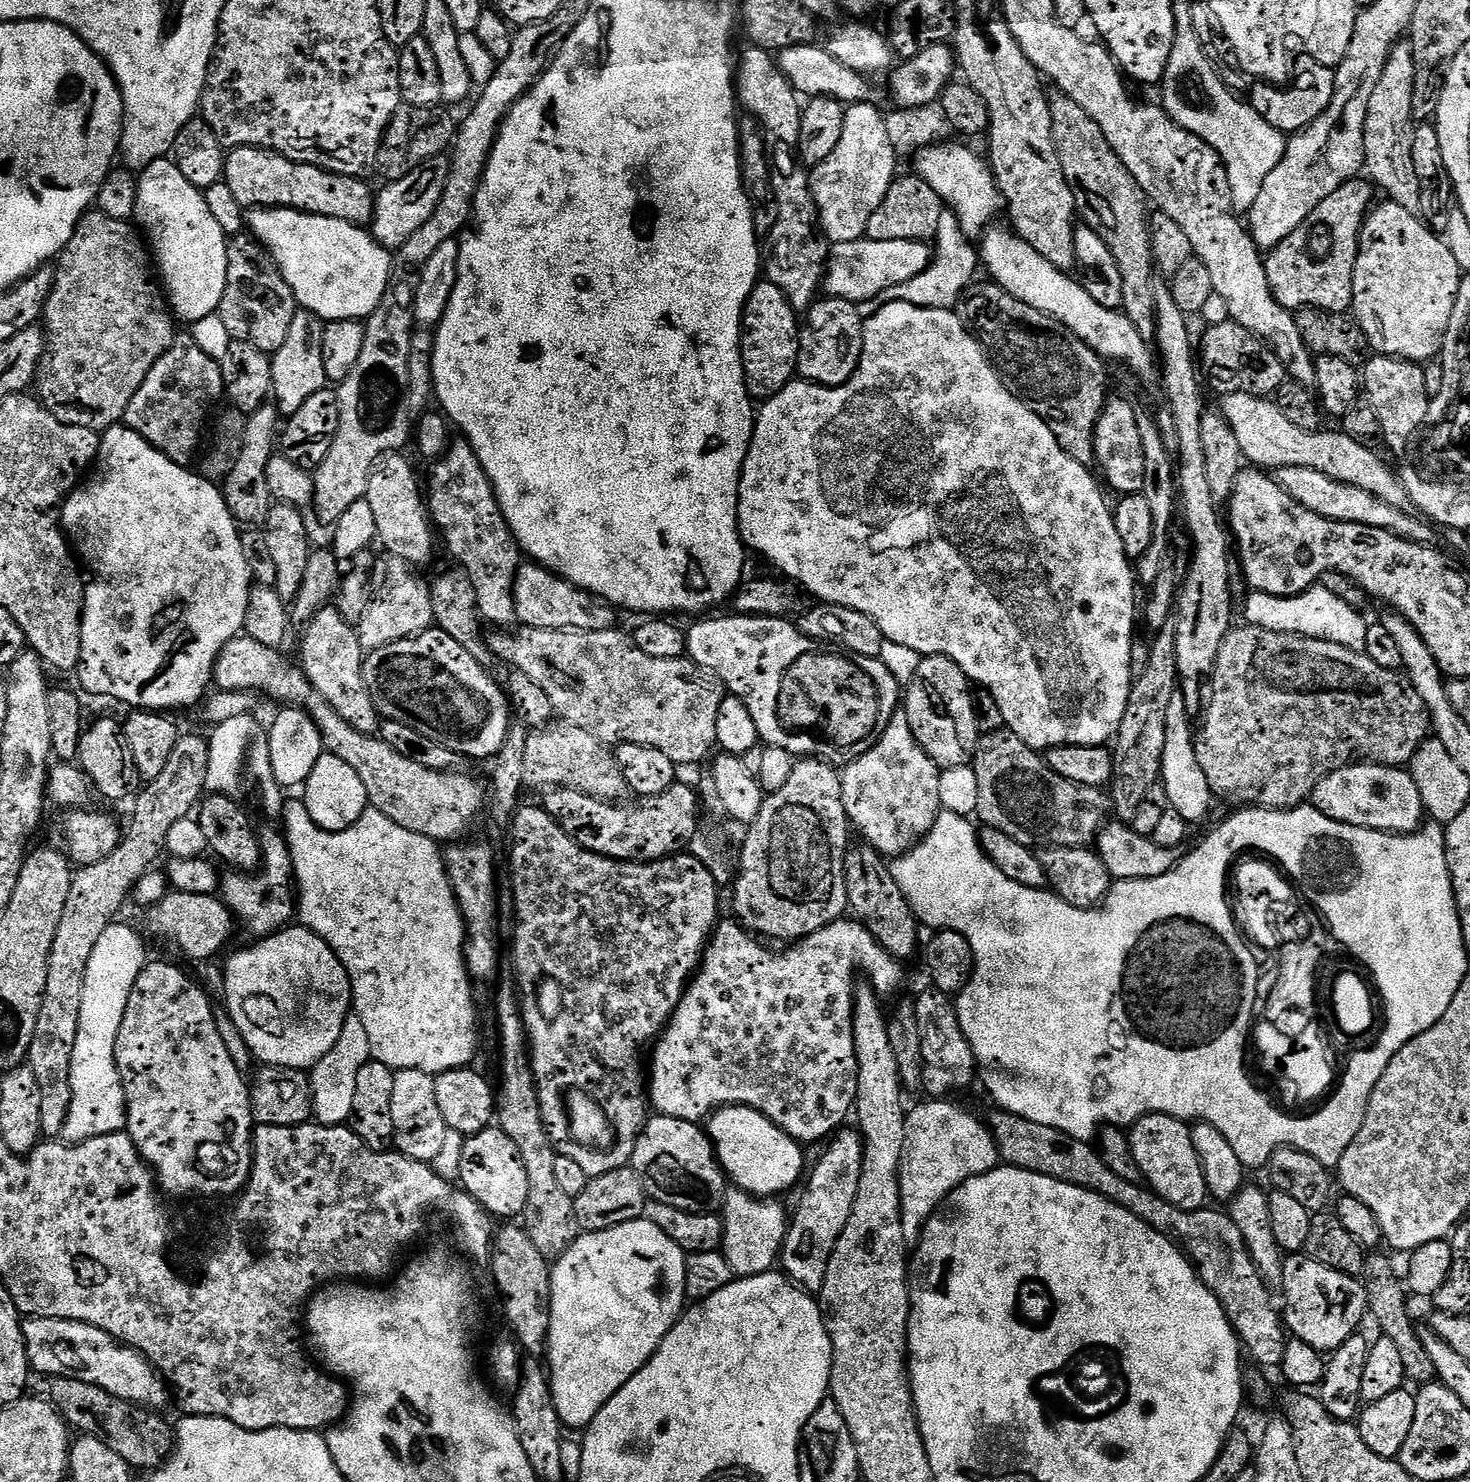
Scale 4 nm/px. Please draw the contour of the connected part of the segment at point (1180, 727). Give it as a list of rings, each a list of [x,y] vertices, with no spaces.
[[[1180,688],[1174,690],[1171,697],[1166,715],[1166,741],[1164,743],[1164,753],[1161,760],[1160,783],[1166,790],[1166,796],[1169,807],[1178,810],[1178,814],[1182,815],[1190,824],[1202,821],[1210,812],[1214,797],[1210,790],[1210,784],[1206,779],[1206,774],[1202,771],[1202,766],[1198,763],[1196,752],[1194,724],[1191,724],[1192,713],[1186,710],[1186,698],[1182,694]]]

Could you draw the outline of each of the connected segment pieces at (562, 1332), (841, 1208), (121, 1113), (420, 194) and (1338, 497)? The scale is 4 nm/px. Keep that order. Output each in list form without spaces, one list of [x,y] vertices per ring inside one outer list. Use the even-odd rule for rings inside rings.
[[[641,1218],[634,1222],[622,1222],[622,1226],[614,1226],[610,1230],[581,1234],[562,1255],[555,1257],[551,1269],[552,1331],[548,1334],[546,1367],[552,1381],[552,1397],[561,1425],[568,1430],[571,1428],[584,1430],[590,1422],[594,1422],[598,1410],[602,1410],[602,1406],[606,1406],[606,1402],[610,1402],[610,1398],[614,1398],[614,1394],[618,1394],[618,1390],[622,1390],[622,1386],[626,1386],[626,1382],[630,1382],[630,1378],[634,1378],[634,1374],[638,1374],[638,1370],[642,1370],[642,1366],[650,1362],[652,1355],[660,1349],[660,1343],[666,1338],[666,1334],[670,1334],[672,1327],[684,1315],[686,1311],[686,1253],[670,1238],[666,1238],[666,1234],[662,1234],[662,1230],[654,1226],[654,1222]]]
[[[841,1127],[827,1141],[828,1149],[813,1168],[811,1165],[803,1185],[805,1188],[800,1196],[800,1205],[796,1212],[794,1208],[791,1213],[788,1233],[784,1239],[782,1271],[796,1287],[809,1294],[818,1294],[826,1282],[830,1254],[834,1254],[834,1246],[838,1246],[842,1230],[846,1230],[850,1210],[854,1210],[854,1198],[858,1198],[858,1182],[862,1182],[864,1138],[855,1127],[848,1127]]]
[[[113,922],[106,926],[90,962],[86,962],[86,982],[82,986],[82,1010],[78,1018],[78,1038],[74,1042],[74,1058],[70,1066],[72,1101],[64,1123],[63,1139],[70,1144],[83,1144],[90,1138],[125,1131],[128,1106],[124,1103],[124,1083],[116,1065],[116,1039],[126,1014],[126,1002],[138,974],[150,956],[144,949],[145,937],[128,924]]]
[[[436,158],[431,161],[430,166],[424,167],[392,180],[391,183],[384,186],[388,188],[379,189],[376,198],[376,212],[372,215],[370,231],[372,237],[383,248],[398,250],[408,241],[410,234],[422,230],[422,226],[426,226],[430,214],[434,214],[434,210],[446,190],[450,164],[447,159]]]
[[[1286,466],[1275,469],[1274,479],[1282,486],[1282,490],[1286,490],[1286,494],[1290,494],[1290,498],[1294,498],[1294,502],[1306,506],[1306,510],[1314,514],[1322,514],[1322,518],[1382,528],[1415,544],[1431,545],[1435,541],[1432,539],[1436,536],[1436,528],[1427,519],[1419,515],[1411,516],[1411,511],[1390,506],[1390,502],[1382,502],[1370,494],[1370,490],[1360,490],[1358,486],[1338,482],[1322,474],[1322,470],[1310,470],[1310,466]]]

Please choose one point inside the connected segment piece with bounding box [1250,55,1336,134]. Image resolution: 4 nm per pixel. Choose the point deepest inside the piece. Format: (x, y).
(1289, 110)

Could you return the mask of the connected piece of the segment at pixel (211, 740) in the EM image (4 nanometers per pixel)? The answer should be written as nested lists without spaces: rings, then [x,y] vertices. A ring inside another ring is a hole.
[[[249,714],[242,718],[230,718],[211,729],[212,736],[207,737],[210,766],[206,766],[206,789],[212,794],[236,796],[239,788],[244,784],[244,763],[247,762],[249,756],[252,759],[252,772],[256,775],[257,782],[260,783],[261,794],[264,795],[265,806],[270,811],[280,814],[284,811],[286,796],[280,785],[276,783],[276,779],[272,777],[272,767],[268,757],[268,741],[261,738],[262,728],[260,732],[260,724],[254,717],[255,715]]]

